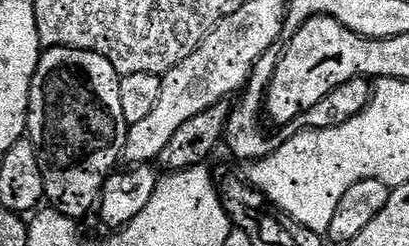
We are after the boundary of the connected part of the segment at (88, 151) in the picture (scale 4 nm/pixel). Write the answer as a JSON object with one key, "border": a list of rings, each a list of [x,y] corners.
{"border":[[[62,46],[48,47],[40,54],[31,82],[27,131],[43,151],[55,155],[64,191],[62,210],[79,221],[96,206],[104,183],[116,170],[114,159],[124,154],[129,124],[121,109],[119,68],[95,49],[75,49],[64,59],[63,52]]]}

